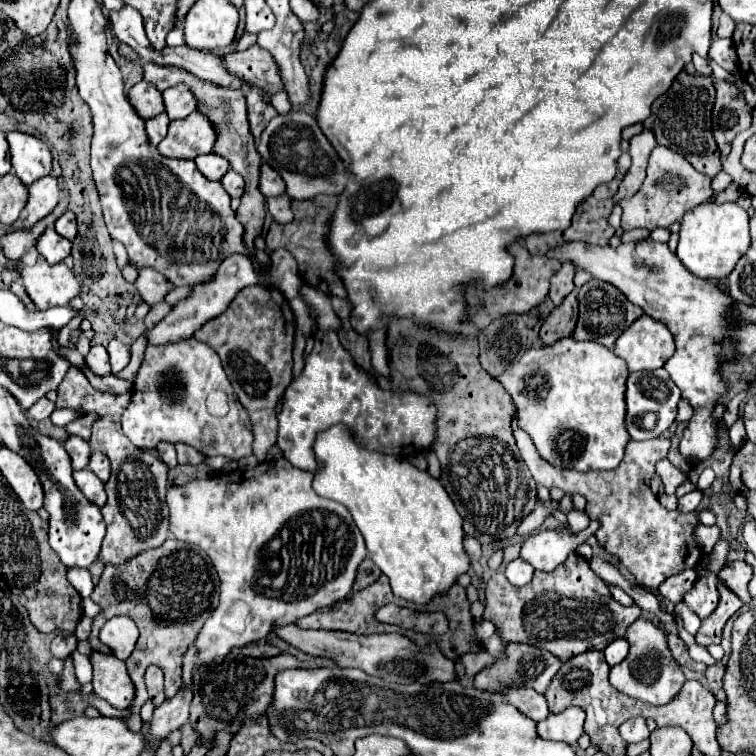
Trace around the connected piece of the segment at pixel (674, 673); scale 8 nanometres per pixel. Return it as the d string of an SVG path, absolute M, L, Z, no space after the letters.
M654 626L654 632L658 632L656 640L652 638L652 630L650 628L640 628L640 644L638 644L638 666L636 664L636 656L626 658L624 664L612 666L610 668L610 684L624 692L626 696L638 698L642 702L648 702L652 706L664 706L668 702L672 702L672 698L676 698L676 692L680 692L680 688L684 686L686 678L680 670L680 666L674 662L668 646L666 646L666 636L662 632L662 628Z

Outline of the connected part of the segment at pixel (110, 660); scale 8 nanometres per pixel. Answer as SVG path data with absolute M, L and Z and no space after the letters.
M92 652L90 662L94 668L94 692L114 708L130 706L134 700L134 686L124 662L104 652Z

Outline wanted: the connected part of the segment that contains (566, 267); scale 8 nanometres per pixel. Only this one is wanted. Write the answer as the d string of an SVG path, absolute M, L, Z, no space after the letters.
M564 262L560 272L552 278L552 288L550 288L550 298L556 306L560 306L560 302L564 300L564 296L568 296L574 290L574 274L576 274L576 266L572 266L572 262Z

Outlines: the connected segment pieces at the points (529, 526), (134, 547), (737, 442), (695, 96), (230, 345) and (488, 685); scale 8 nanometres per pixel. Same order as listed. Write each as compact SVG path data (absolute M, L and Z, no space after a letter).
M538 502L538 506L536 506L536 508L524 518L524 522L518 526L518 534L520 534L520 536L530 536L530 534L534 534L534 532L540 528L540 524L544 522L544 518L550 516L550 512L552 512L554 508L558 508L558 502L550 502L550 504L540 504L540 502Z
M70 368L62 384L58 386L56 408L80 410L82 416L96 414L96 422L92 424L92 436L88 440L92 450L104 452L112 462L112 474L106 482L108 502L102 508L102 516L106 522L106 536L98 554L102 564L122 566L134 554L140 554L150 548L158 548L168 538L168 506L166 506L166 486L168 486L168 466L160 462L156 456L136 450L120 428L120 416L130 402L130 394L114 396L98 392L90 386L88 378L78 370Z
M742 417L729 428L729 437L732 444L739 450L743 445L746 439L746 431L744 428Z
M682 70L676 76L670 90L652 104L652 114L648 116L648 120L642 126L654 132L658 144L668 146L670 150L676 150L678 154L684 154L684 158L688 158L688 162L696 170L700 170L702 174L708 174L712 178L722 170L720 152L718 152L716 140L712 136L712 122L710 122L712 106L714 106L712 80L706 76L704 78L694 76L694 74L688 74L686 70Z
M248 286L240 290L220 318L204 324L194 334L196 340L210 344L222 358L236 398L250 414L252 432L278 432L276 406L292 382L294 328L294 314L278 290Z
M506 644L504 658L498 658L496 662L492 662L484 670L480 670L474 676L472 686L476 690L486 690L486 692L492 692L492 694L502 694L508 686L528 686L528 688L538 690L540 694L544 694L550 680L560 670L560 666L562 666L560 660L556 656L548 654L546 650L528 646L528 644Z

